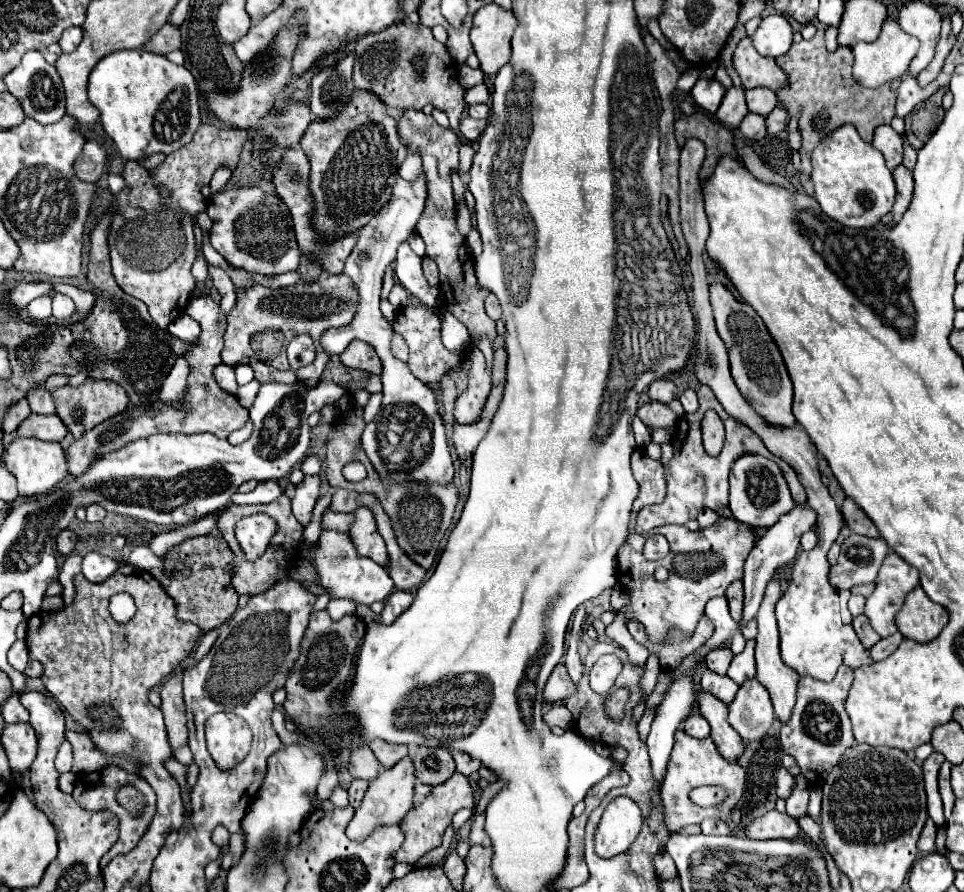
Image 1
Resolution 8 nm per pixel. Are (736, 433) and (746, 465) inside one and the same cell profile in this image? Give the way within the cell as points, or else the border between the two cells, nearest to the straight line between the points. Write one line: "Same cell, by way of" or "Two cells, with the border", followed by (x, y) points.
Two cells, with the border (729, 507), (729, 478), (732, 465), (734, 465), (736, 459), (747, 454), (758, 454), (772, 459), (774, 463), (778, 464), (795, 503)

